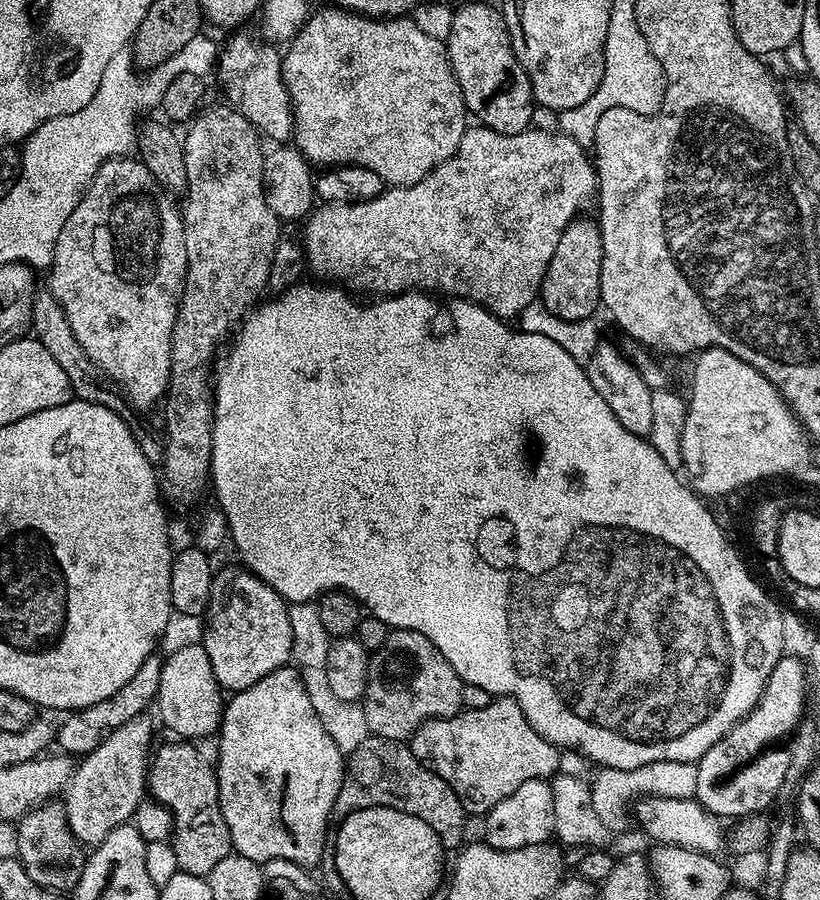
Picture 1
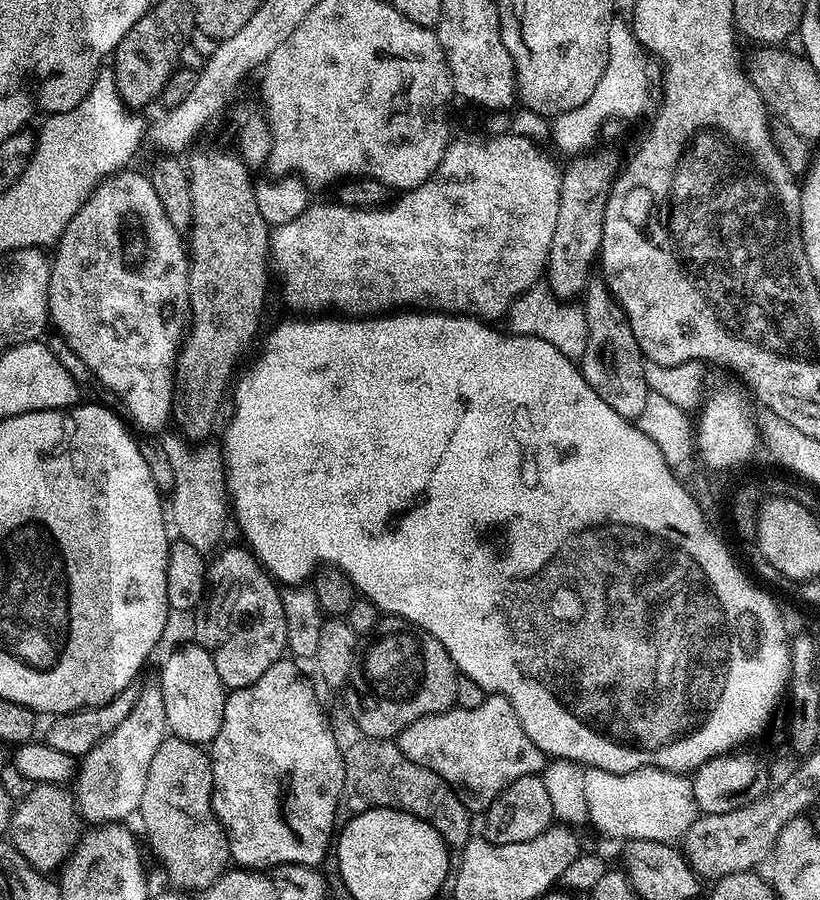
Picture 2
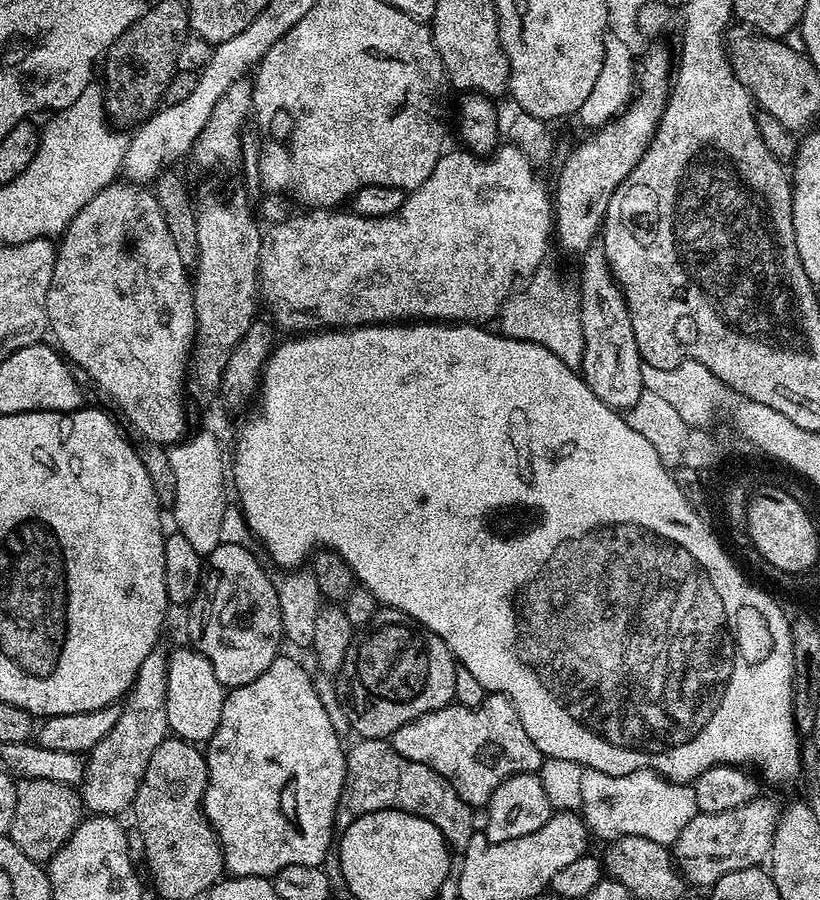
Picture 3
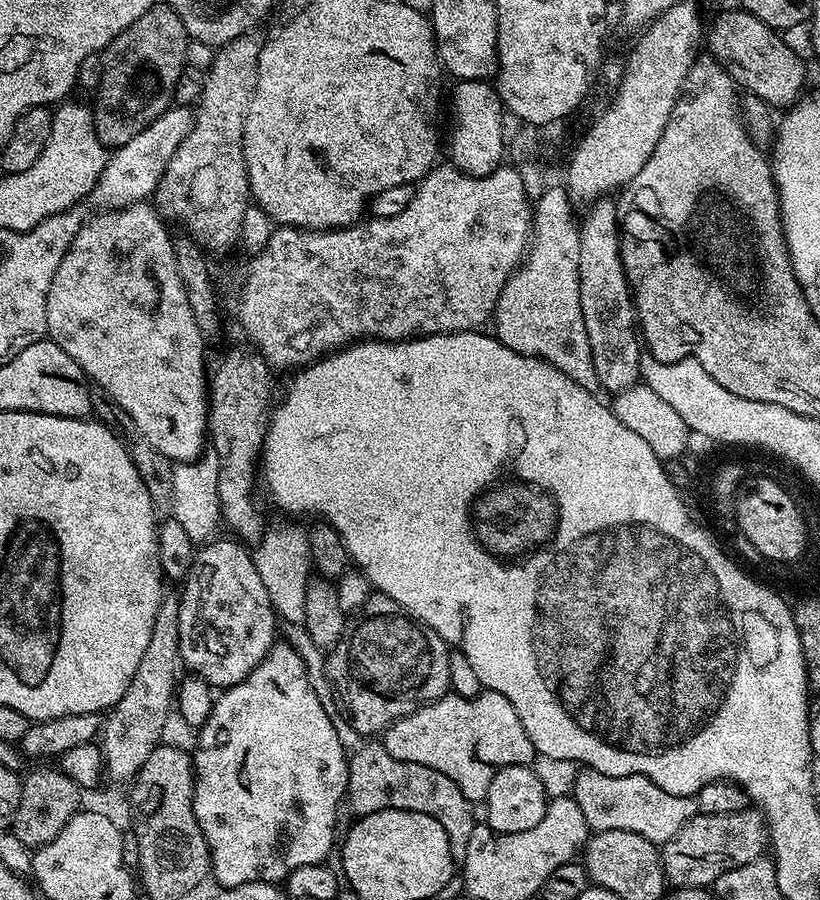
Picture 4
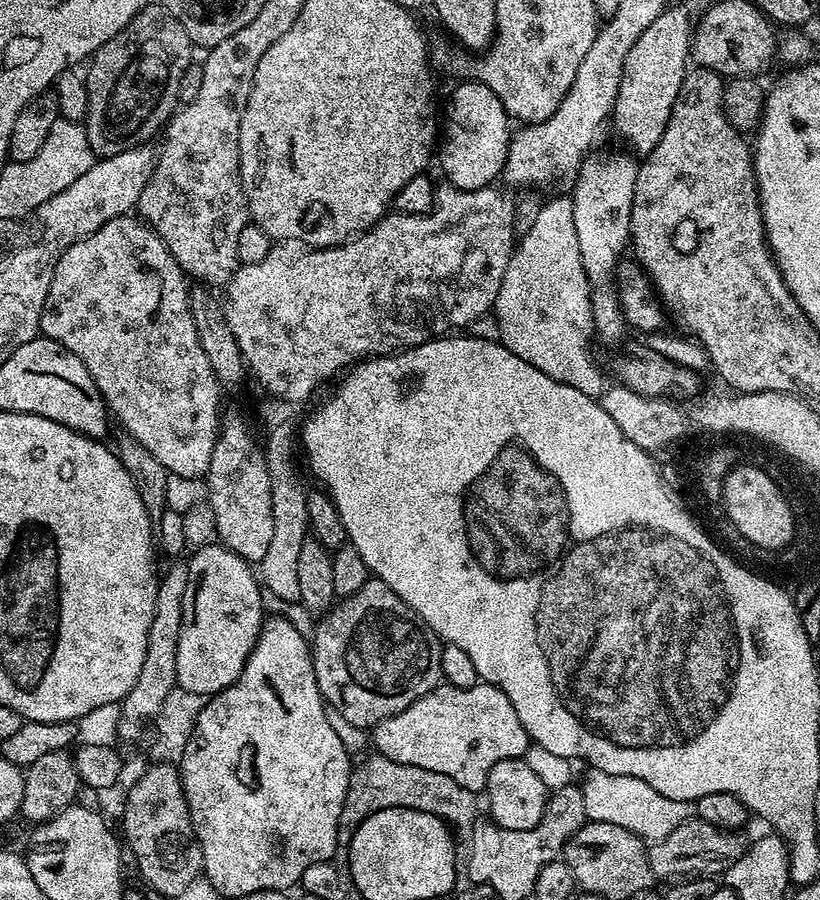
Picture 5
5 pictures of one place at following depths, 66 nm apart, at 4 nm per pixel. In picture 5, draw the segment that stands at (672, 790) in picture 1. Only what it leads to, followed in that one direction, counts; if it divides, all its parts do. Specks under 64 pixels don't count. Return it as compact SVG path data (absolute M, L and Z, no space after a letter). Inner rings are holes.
M588 768L585 773L580 789L584 814L590 822L609 822L611 825L622 826L641 839L651 842L666 837L693 817L694 808L689 801L666 798L641 779L630 778L629 775L610 775L597 768Z

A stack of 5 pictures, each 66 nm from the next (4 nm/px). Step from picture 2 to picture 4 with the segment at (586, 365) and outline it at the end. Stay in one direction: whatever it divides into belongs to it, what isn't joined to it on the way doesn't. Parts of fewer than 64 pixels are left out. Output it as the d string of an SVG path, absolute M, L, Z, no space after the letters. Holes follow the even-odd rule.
M600 198L579 221L581 253L578 259L582 317L590 342L594 371L600 388L609 394L626 391L640 380L640 357L642 344L638 339L636 306L632 289L620 261L620 229L618 227L618 204L615 199Z

